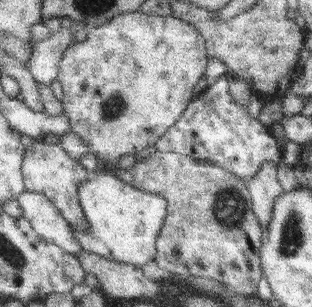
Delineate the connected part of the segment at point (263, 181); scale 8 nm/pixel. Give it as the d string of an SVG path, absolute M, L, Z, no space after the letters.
M265 162L249 180L245 181L250 208L262 230L270 219L274 198L283 194L276 178L276 167L272 162Z

